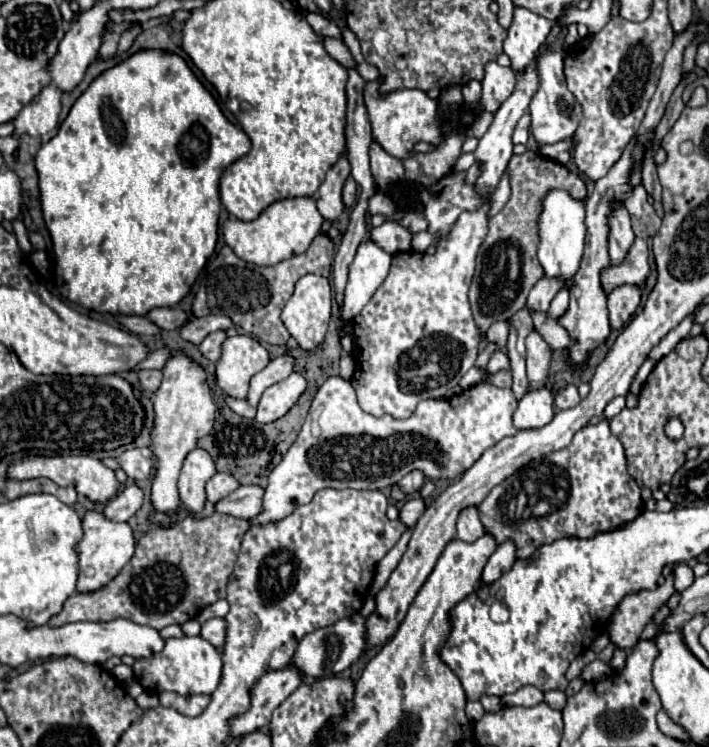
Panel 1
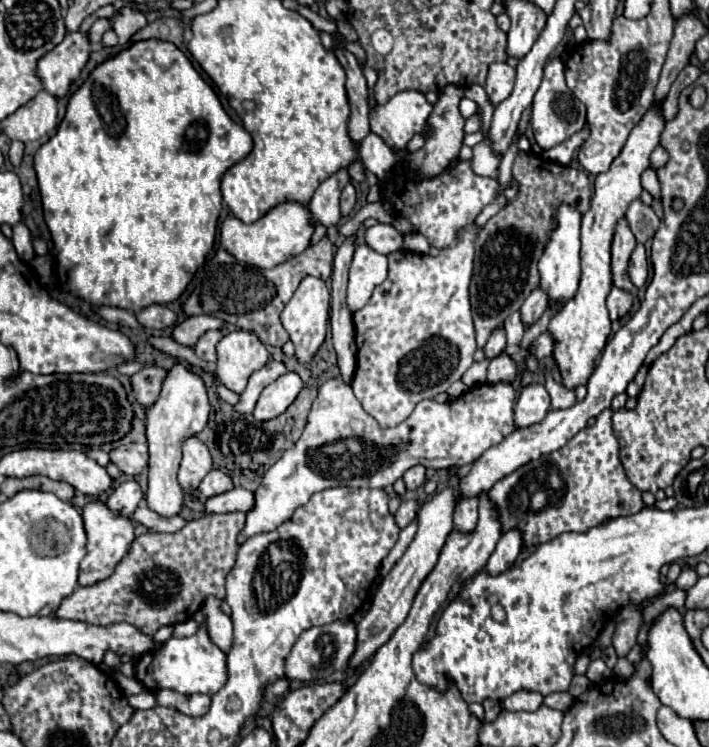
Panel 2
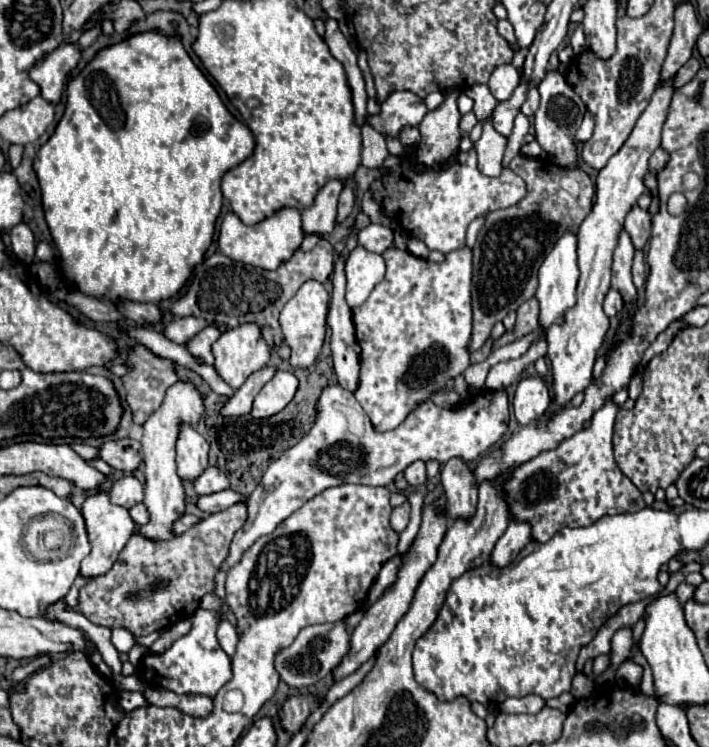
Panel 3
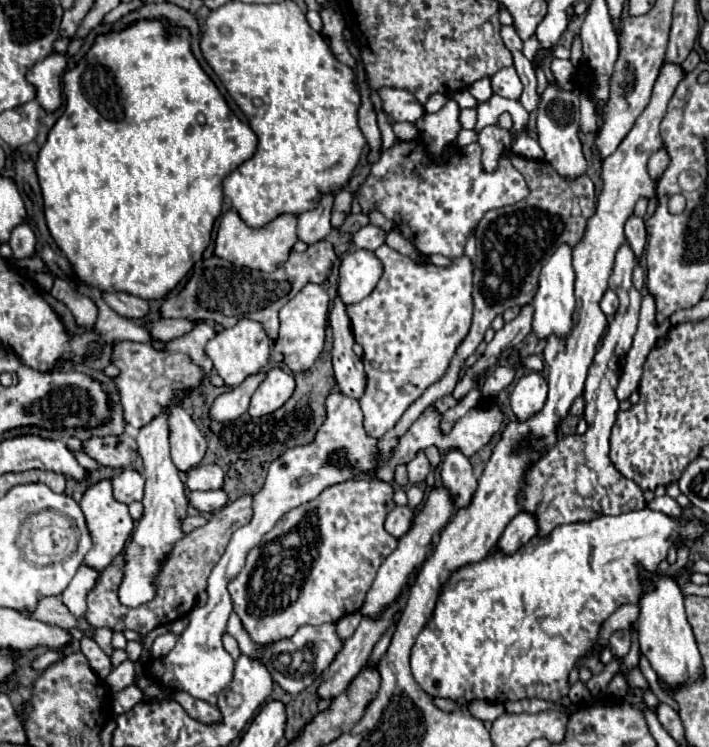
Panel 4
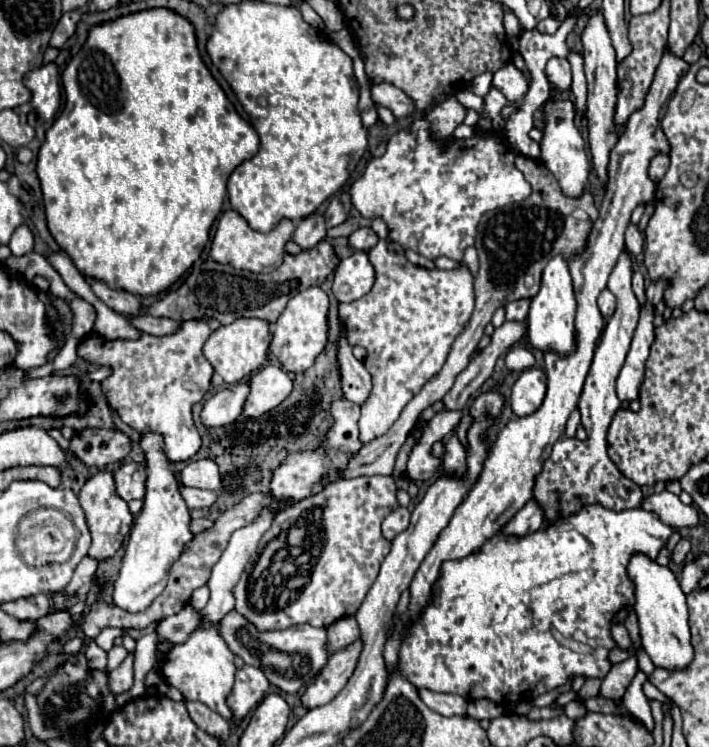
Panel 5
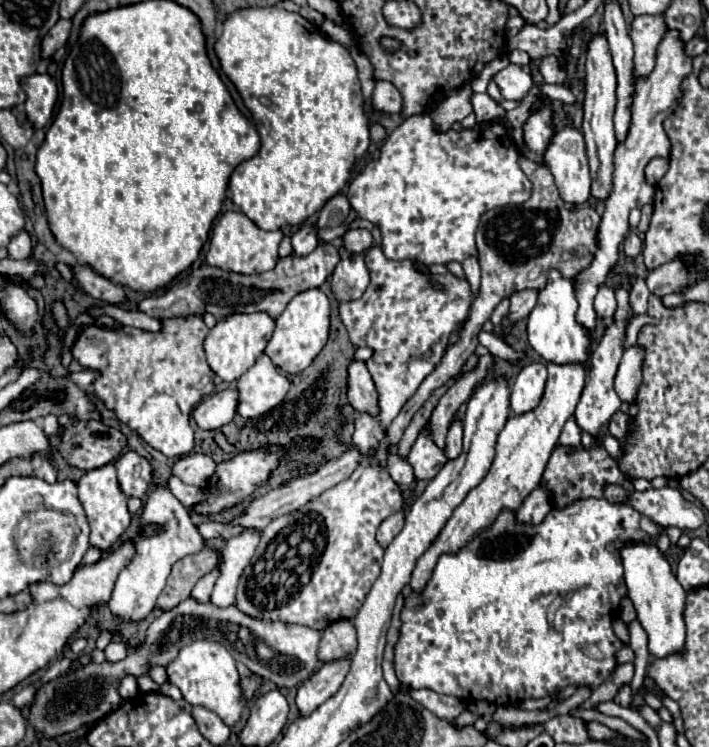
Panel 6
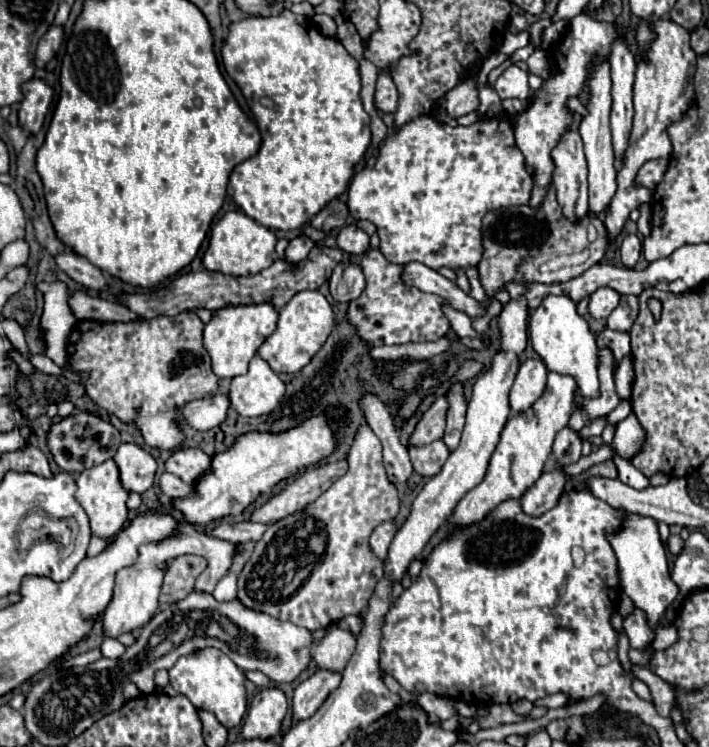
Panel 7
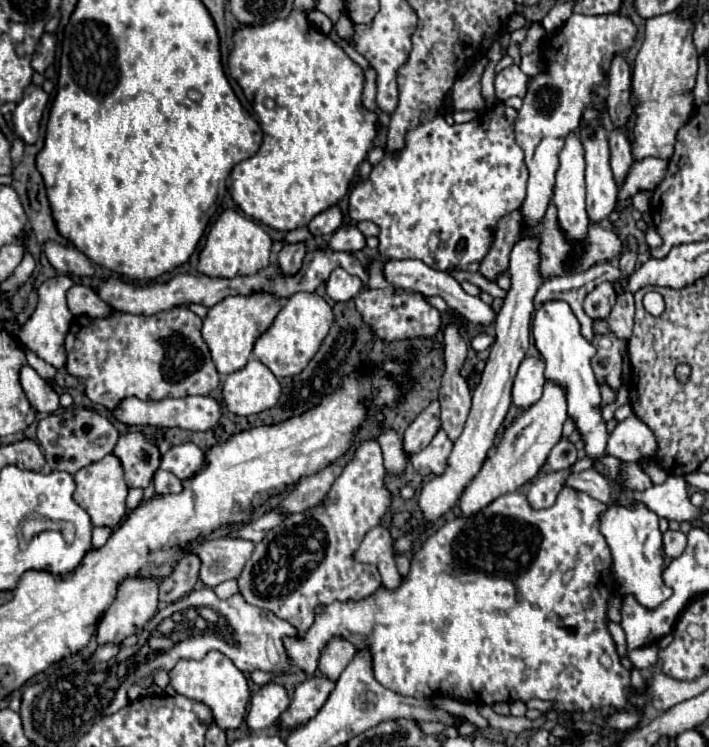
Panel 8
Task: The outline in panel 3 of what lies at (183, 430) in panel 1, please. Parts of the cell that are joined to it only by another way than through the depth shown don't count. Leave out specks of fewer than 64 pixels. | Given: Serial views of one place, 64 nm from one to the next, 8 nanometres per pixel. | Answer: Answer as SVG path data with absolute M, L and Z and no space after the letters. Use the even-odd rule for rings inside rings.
M180 380L166 390L166 398L162 406L144 424L144 436L142 436L142 456L144 456L144 476L146 476L144 506L148 508L150 520L148 524L140 526L140 536L148 540L174 538L172 526L184 514L184 508L186 508L184 486L174 466L174 438L178 436L178 426L182 422L190 422L192 426L196 426L202 412L204 412L204 404L198 390L190 382Z

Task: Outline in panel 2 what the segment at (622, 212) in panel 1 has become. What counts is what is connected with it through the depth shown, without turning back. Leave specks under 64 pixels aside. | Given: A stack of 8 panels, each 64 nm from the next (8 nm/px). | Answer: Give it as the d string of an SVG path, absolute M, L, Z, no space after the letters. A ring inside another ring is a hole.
M626 220L618 222L618 230L614 234L612 242L612 280L616 288L622 288L626 292L634 290L634 284L628 278L628 264L630 264L630 254L636 248L634 234L626 226Z

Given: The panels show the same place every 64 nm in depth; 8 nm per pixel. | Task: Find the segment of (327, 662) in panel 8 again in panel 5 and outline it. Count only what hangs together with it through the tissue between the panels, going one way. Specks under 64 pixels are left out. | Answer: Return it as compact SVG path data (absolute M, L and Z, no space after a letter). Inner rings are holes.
M350 616L350 618L340 618L338 622L330 624L326 628L328 632L328 638L326 638L326 648L328 652L338 652L338 650L344 650L346 646L354 644L358 640L358 624L356 624L356 618Z

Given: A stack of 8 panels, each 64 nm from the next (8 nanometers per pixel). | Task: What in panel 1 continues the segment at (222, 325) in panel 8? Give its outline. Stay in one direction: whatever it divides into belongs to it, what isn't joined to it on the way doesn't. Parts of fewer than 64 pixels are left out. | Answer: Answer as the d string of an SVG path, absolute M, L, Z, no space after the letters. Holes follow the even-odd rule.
M246 334L230 336L224 340L222 356L216 364L218 386L234 398L246 398L250 378L266 368L268 362L268 350L256 338Z

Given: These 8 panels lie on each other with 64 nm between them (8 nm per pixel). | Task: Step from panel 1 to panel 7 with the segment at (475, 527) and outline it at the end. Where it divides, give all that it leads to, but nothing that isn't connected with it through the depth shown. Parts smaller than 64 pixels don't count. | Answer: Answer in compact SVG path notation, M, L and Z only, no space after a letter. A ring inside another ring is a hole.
M456 382L446 392L448 398L448 412L446 412L446 430L444 430L444 442L450 450L454 450L460 442L460 434L464 428L464 416L466 416L466 392L464 384Z

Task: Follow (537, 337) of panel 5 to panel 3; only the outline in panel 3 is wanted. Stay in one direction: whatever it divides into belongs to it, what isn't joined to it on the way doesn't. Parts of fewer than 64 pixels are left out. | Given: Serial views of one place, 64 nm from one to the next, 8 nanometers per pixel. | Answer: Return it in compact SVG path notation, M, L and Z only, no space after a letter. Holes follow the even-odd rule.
M566 232L552 252L546 256L546 260L540 266L538 272L538 290L536 300L540 304L540 316L538 326L546 332L552 324L562 324L566 310L570 310L576 304L576 282L578 282L578 264L576 264L576 236L572 232Z

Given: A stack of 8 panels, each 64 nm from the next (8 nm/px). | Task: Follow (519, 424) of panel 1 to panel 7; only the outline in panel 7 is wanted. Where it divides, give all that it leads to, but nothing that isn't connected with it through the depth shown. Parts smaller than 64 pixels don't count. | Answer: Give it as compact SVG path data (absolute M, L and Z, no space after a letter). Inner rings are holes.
M526 360L520 364L514 386L510 390L510 408L514 412L528 410L546 388L546 364L542 360Z

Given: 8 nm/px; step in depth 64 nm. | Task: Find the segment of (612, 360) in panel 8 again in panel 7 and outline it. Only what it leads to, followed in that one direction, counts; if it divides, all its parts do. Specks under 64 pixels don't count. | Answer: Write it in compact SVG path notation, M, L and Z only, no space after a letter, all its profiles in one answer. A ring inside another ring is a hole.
M606 328L596 336L596 344L598 344L598 350L602 348L612 350L614 368L618 368L620 360L630 354L630 334L628 332L614 332Z

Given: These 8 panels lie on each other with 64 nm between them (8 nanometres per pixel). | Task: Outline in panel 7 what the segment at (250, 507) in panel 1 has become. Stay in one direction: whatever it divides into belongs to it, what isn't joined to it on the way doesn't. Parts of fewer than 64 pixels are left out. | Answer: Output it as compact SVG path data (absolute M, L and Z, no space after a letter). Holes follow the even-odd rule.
M164 472L164 474L160 476L160 492L162 492L166 498L182 498L182 496L186 496L190 490L192 490L192 486L190 486L190 484L184 484L184 482L182 482L178 476L174 476L174 474Z

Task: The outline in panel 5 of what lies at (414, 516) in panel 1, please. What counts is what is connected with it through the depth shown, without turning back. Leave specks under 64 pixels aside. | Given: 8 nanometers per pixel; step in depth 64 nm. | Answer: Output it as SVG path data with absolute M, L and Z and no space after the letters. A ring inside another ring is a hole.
M398 508L392 514L386 516L386 520L382 522L382 536L386 540L392 540L394 536L398 536L402 530L406 530L406 522L410 522L410 512L408 508Z

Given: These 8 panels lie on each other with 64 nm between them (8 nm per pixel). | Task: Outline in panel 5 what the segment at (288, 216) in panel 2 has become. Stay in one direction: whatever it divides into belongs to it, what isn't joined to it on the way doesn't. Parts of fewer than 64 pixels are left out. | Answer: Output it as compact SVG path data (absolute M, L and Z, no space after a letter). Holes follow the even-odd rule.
M228 210L218 218L216 234L214 234L212 246L210 246L210 256L214 262L230 264L236 270L248 270L254 274L270 272L282 264L284 244L292 238L292 232L294 232L294 224L290 220L282 220L274 230L270 230L266 234L256 232L248 226L248 222L236 210Z

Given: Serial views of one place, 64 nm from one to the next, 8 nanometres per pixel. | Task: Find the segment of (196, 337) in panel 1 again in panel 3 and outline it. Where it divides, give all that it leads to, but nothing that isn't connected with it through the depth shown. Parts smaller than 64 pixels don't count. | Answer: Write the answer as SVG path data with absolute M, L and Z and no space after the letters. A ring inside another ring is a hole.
M188 316L188 318L174 318L170 322L166 322L162 334L176 342L176 344L186 344L190 338L194 338L194 334L198 334L198 330L202 330L204 326L208 326L208 322L204 322L202 318L194 318L194 316Z

